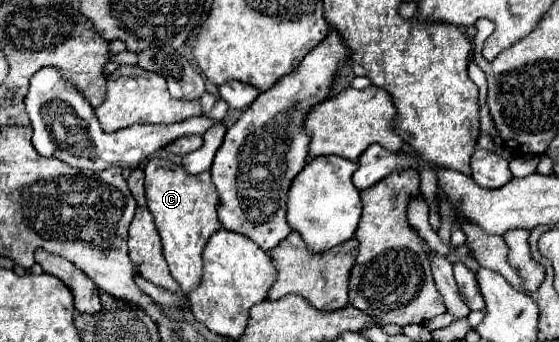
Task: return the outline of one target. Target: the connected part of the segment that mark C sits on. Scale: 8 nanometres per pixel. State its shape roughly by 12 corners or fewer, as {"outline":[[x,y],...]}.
{"outline":[[149,159],[145,199],[189,293],[221,229],[211,171]]}

